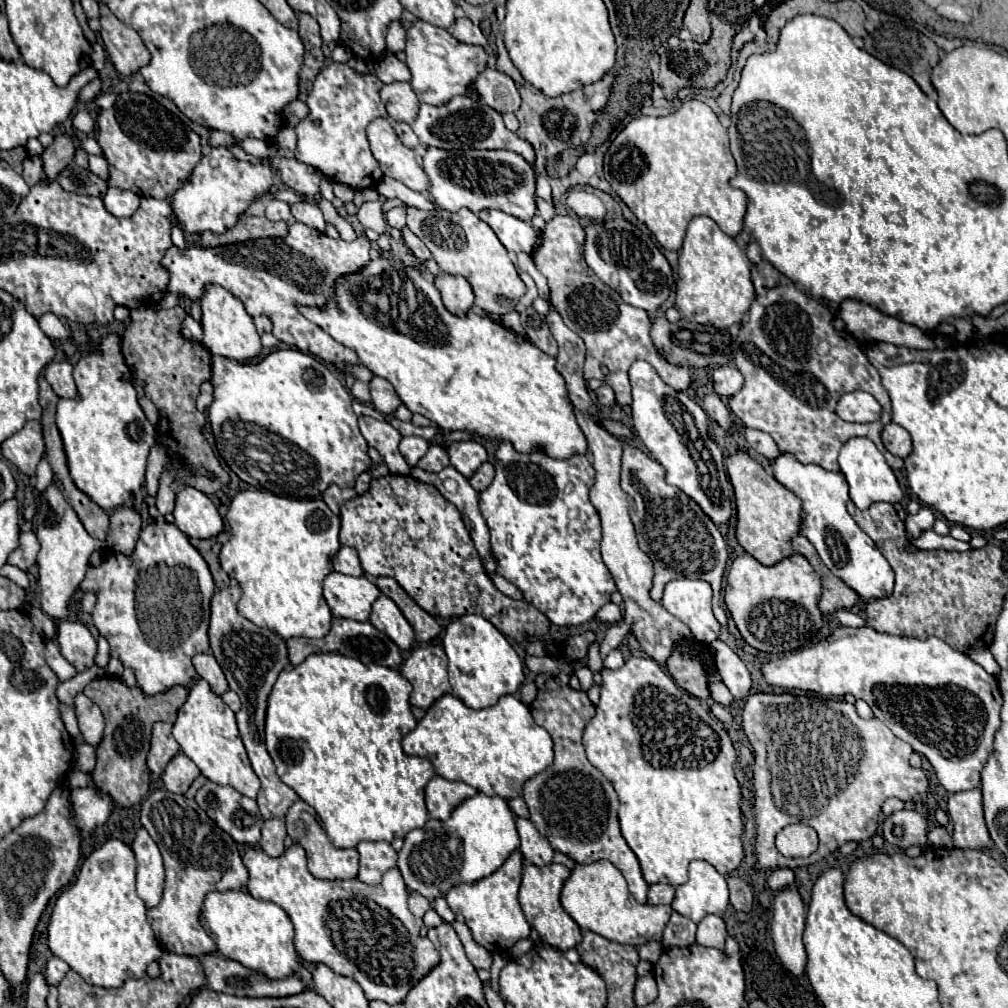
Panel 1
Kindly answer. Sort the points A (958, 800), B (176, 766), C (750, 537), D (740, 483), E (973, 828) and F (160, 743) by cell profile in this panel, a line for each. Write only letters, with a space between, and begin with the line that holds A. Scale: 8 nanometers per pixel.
A E
B
C D
F

